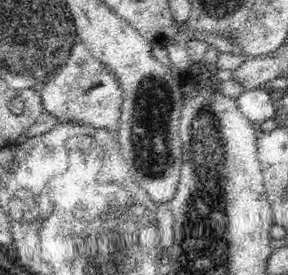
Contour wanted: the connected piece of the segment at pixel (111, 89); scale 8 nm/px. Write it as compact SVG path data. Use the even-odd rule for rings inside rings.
M77 38L71 48L67 63L39 88L43 109L55 115L57 121L77 121L93 129L107 129L112 132L119 127L119 113L123 101L123 88L105 64L95 59L85 42Z

